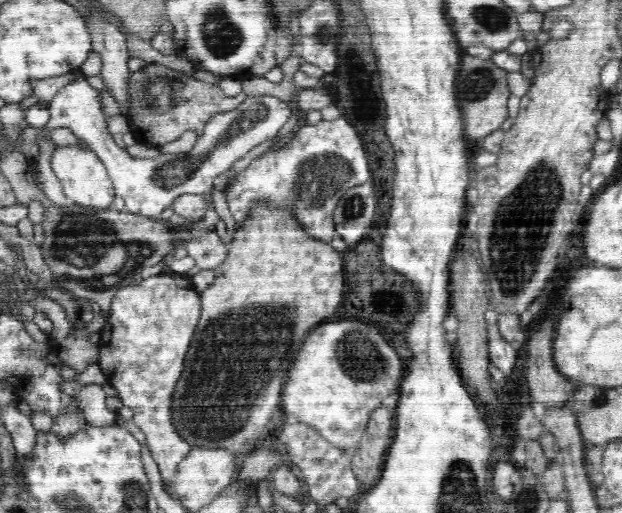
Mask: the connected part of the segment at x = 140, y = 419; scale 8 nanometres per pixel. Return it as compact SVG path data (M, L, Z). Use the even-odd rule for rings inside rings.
M172 271L150 276L137 283L125 284L113 294L112 304L109 305L110 316L106 316L105 325L97 337L100 369L104 372L107 382L118 391L118 397L123 404L132 408L134 412L132 422L144 432L147 447L158 465L164 487L170 491L178 464L188 456L191 449L175 428L171 404L201 315L200 295L192 284L192 280L182 278L180 273Z

